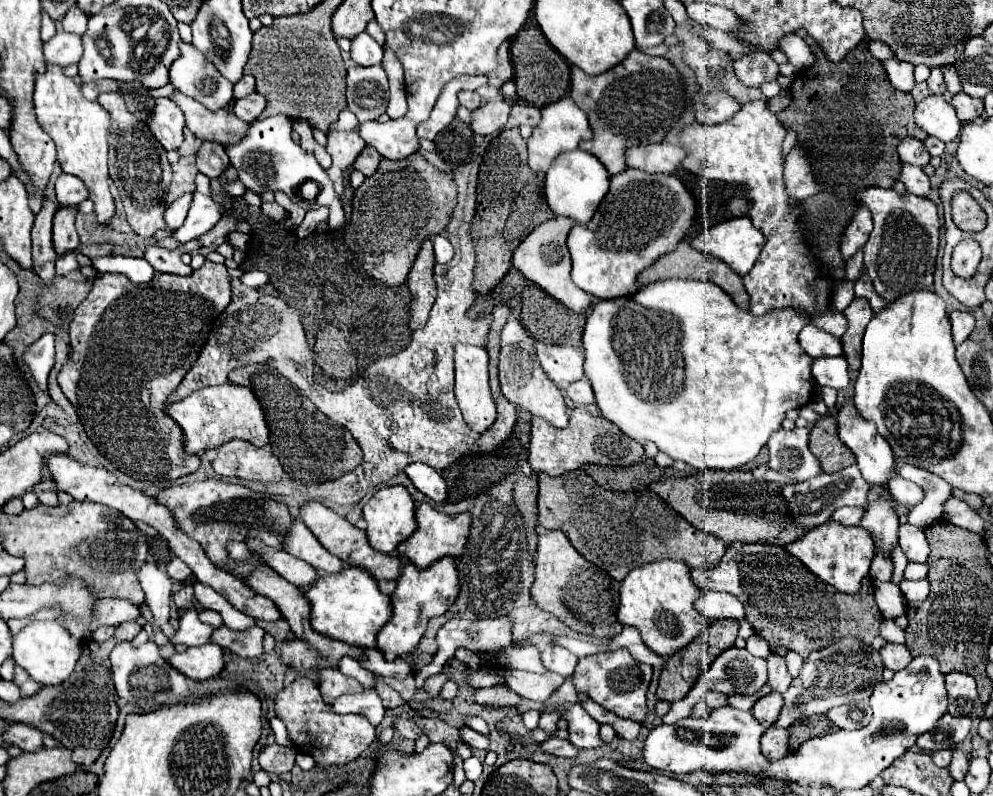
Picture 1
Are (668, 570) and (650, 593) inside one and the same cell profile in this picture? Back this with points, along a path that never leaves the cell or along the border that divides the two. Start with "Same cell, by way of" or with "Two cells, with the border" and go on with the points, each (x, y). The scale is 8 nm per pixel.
Same cell, by way of (656, 581)

